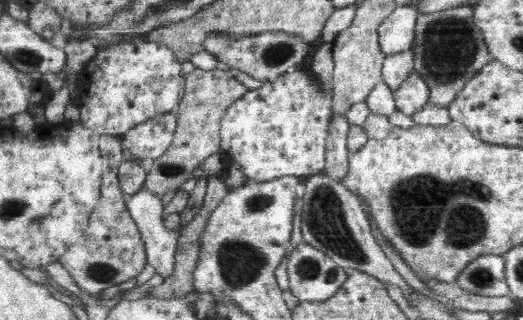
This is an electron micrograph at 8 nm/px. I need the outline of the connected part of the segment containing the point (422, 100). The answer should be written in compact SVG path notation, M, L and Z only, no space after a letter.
M413 72L407 80L403 81L393 94L397 110L407 116L412 117L429 103L429 87L417 72Z

